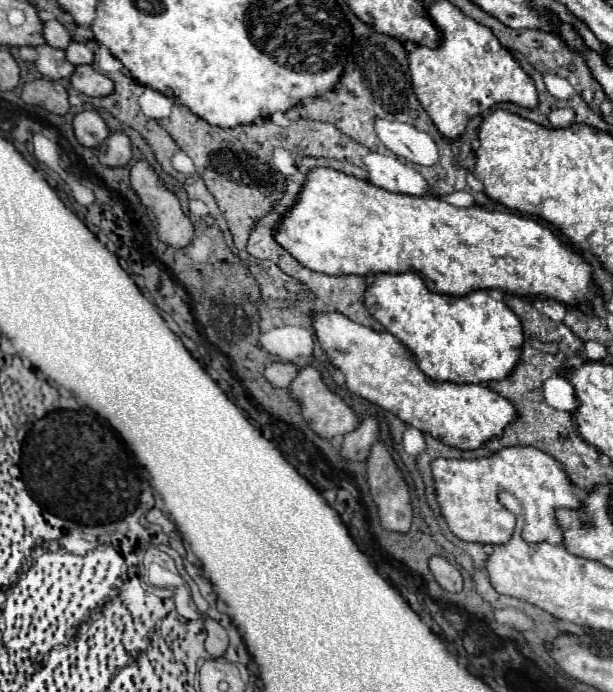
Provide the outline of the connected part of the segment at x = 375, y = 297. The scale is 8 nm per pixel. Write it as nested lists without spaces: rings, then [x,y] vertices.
[[[416,272],[378,274],[364,292],[368,312],[414,356],[418,368],[442,382],[484,384],[506,378],[522,352],[524,336],[518,316],[486,290],[464,296],[430,292]]]

